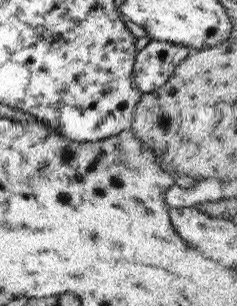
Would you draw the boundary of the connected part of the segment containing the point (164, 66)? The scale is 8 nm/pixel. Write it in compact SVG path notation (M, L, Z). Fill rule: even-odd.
M150 38L143 49L135 54L132 83L141 93L159 89L170 78L176 64L191 53L182 44Z

